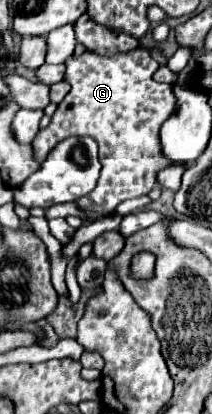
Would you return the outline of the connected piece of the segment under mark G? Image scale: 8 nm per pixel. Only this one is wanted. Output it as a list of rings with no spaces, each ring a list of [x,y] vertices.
[[[145,48],[133,50],[131,54],[115,54],[115,58],[99,58],[99,54],[81,54],[67,58],[67,72],[65,80],[71,84],[71,92],[63,98],[57,112],[53,114],[53,120],[47,128],[39,130],[39,134],[33,140],[35,158],[43,162],[51,148],[65,140],[67,136],[91,136],[99,144],[99,160],[103,164],[101,178],[91,194],[77,200],[77,204],[83,210],[95,210],[101,214],[113,214],[117,204],[129,198],[145,196],[155,184],[157,184],[157,172],[161,168],[171,166],[163,154],[159,154],[159,126],[169,118],[171,112],[175,112],[175,94],[173,84],[159,84],[153,80],[153,72],[157,70],[157,62],[151,58],[151,54]]]

